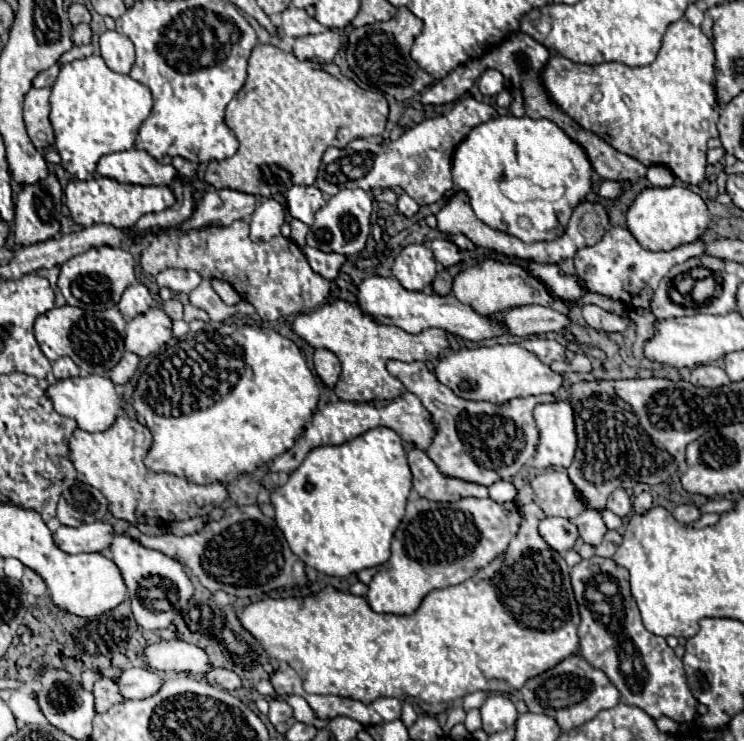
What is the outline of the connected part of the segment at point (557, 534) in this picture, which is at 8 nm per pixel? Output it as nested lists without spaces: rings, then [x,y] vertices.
[[[543,518],[539,534],[559,554],[571,550],[577,540],[577,528],[567,518]]]

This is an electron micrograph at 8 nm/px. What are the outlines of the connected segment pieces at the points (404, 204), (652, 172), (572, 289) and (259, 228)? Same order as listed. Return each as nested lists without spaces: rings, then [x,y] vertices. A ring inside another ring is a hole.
[[[403,193],[398,198],[396,205],[397,205],[398,211],[407,217],[414,216],[420,208],[420,206],[417,204],[417,202],[415,202],[415,200],[413,200],[406,193]]]
[[[651,166],[646,174],[646,178],[651,182],[651,186],[657,188],[669,188],[675,182],[673,172],[669,168],[665,168],[665,166]]]
[[[531,262],[529,272],[533,276],[537,276],[537,280],[541,280],[549,288],[549,294],[553,294],[553,296],[557,296],[557,298],[561,298],[565,302],[575,300],[585,292],[581,288],[581,284],[579,284],[579,278],[563,274],[557,264]]]
[[[267,198],[267,202],[263,202],[251,216],[249,238],[253,242],[271,240],[273,236],[279,234],[279,228],[283,222],[285,222],[285,212],[283,212],[281,204],[275,202],[273,198]]]

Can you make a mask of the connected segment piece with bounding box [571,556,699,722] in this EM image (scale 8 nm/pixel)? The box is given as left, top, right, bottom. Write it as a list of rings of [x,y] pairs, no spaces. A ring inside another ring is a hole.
[[[593,556],[571,568],[571,584],[581,612],[581,656],[607,674],[621,694],[619,702],[641,708],[653,720],[667,716],[675,722],[693,722],[699,702],[687,686],[683,662],[673,654],[665,638],[645,630],[629,590],[629,572],[613,560]]]

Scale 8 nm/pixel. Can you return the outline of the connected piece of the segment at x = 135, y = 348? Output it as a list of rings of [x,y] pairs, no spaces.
[[[149,308],[145,314],[127,322],[125,348],[141,358],[155,354],[171,340],[171,320],[161,308]]]

